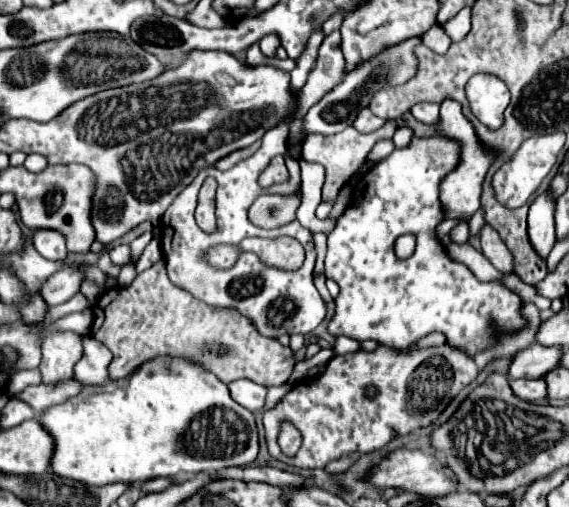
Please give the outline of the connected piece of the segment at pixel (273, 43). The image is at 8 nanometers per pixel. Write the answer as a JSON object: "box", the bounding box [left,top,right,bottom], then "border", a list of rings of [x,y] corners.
{"box":[259,37,279,57],"border":[[[263,37],[263,41],[259,43],[259,49],[263,55],[267,57],[275,57],[275,49],[279,47],[279,39],[277,37]]]}

